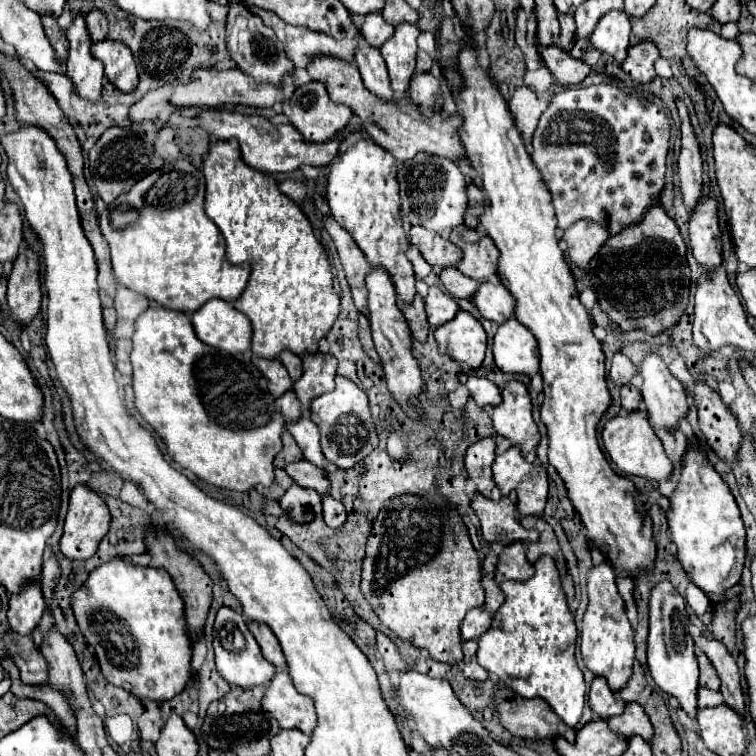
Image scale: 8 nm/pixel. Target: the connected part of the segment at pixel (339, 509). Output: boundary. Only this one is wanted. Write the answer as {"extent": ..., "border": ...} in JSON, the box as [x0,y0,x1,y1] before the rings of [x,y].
{"extent":[323,495,347,529],"border":[[[325,495],[323,497],[323,517],[325,517],[325,523],[333,529],[341,527],[347,519],[347,513],[345,513],[345,507],[339,499],[333,499],[331,495]]]}

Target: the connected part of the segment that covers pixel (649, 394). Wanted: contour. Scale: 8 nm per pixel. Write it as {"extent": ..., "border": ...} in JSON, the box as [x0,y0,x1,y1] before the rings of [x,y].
{"extent":[637,353,687,429],"border":[[[657,353],[643,357],[637,375],[643,379],[639,391],[651,425],[673,429],[679,417],[683,417],[687,411],[683,385],[671,375],[665,361]]]}

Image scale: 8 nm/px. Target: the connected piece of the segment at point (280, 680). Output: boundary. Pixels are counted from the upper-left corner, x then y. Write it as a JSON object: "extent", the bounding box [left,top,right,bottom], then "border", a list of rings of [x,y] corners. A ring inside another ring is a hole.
{"extent":[263,671,317,735],"border":[[[277,671],[273,675],[263,695],[263,709],[269,711],[283,729],[297,727],[309,735],[317,723],[313,701],[297,693],[287,671]]]}

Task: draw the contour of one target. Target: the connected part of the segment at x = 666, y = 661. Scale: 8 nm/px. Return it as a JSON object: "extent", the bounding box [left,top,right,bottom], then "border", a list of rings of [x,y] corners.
{"extent":[647,579,697,719],"border":[[[661,579],[651,587],[649,593],[649,639],[647,639],[647,659],[649,671],[657,687],[679,699],[679,705],[687,711],[691,719],[697,713],[697,659],[693,653],[693,639],[689,635],[689,613],[685,607],[685,597],[673,587],[669,579]]]}

